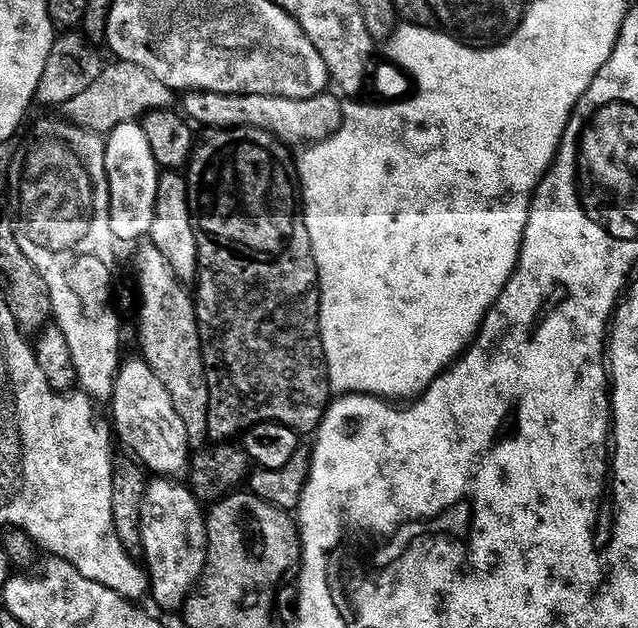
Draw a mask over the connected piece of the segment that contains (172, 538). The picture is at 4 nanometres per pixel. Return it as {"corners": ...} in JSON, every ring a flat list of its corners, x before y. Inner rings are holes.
{"corners":[[174,481,152,482,147,484,140,506,140,547,150,580,150,599,164,611,179,612,204,572,208,524,200,500,187,486,178,487]]}

